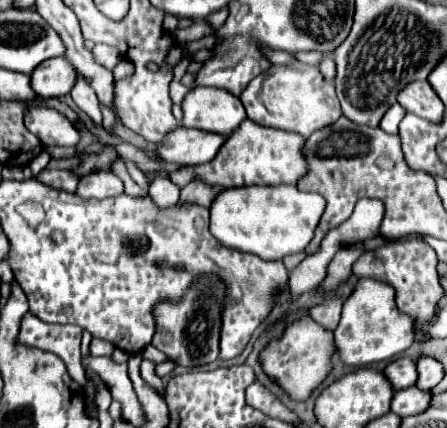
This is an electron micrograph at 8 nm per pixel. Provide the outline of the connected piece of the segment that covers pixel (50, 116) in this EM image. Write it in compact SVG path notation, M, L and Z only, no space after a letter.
M31 107L25 115L25 125L31 133L35 133L47 145L73 145L79 141L79 133L59 115L59 111L51 111L47 107Z

